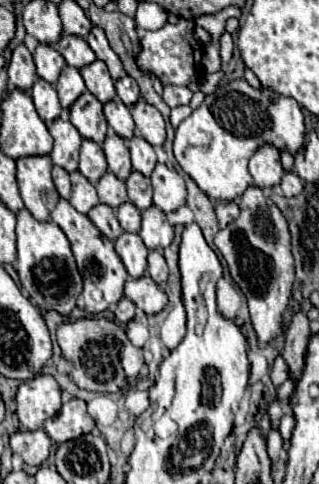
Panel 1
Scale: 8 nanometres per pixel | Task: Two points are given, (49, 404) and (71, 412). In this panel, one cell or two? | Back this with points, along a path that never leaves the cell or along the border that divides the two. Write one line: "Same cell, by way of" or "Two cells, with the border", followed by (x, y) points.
Two cells, with the border (43, 428), (46, 419), (55, 417), (65, 400)

